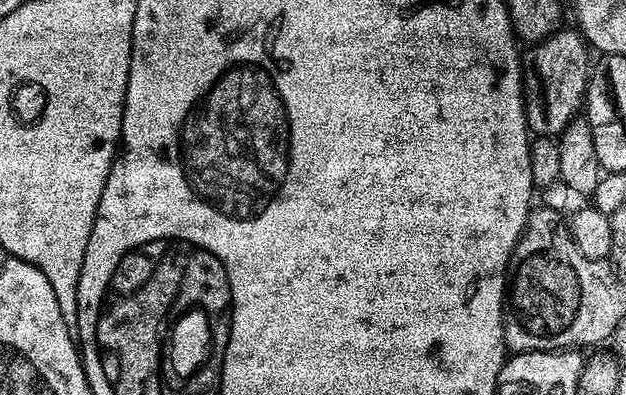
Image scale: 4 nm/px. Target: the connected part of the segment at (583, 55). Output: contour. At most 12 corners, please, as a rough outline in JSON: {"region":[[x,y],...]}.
{"region":[[557,29],[523,54],[524,116],[558,135],[585,104],[590,49]]}

